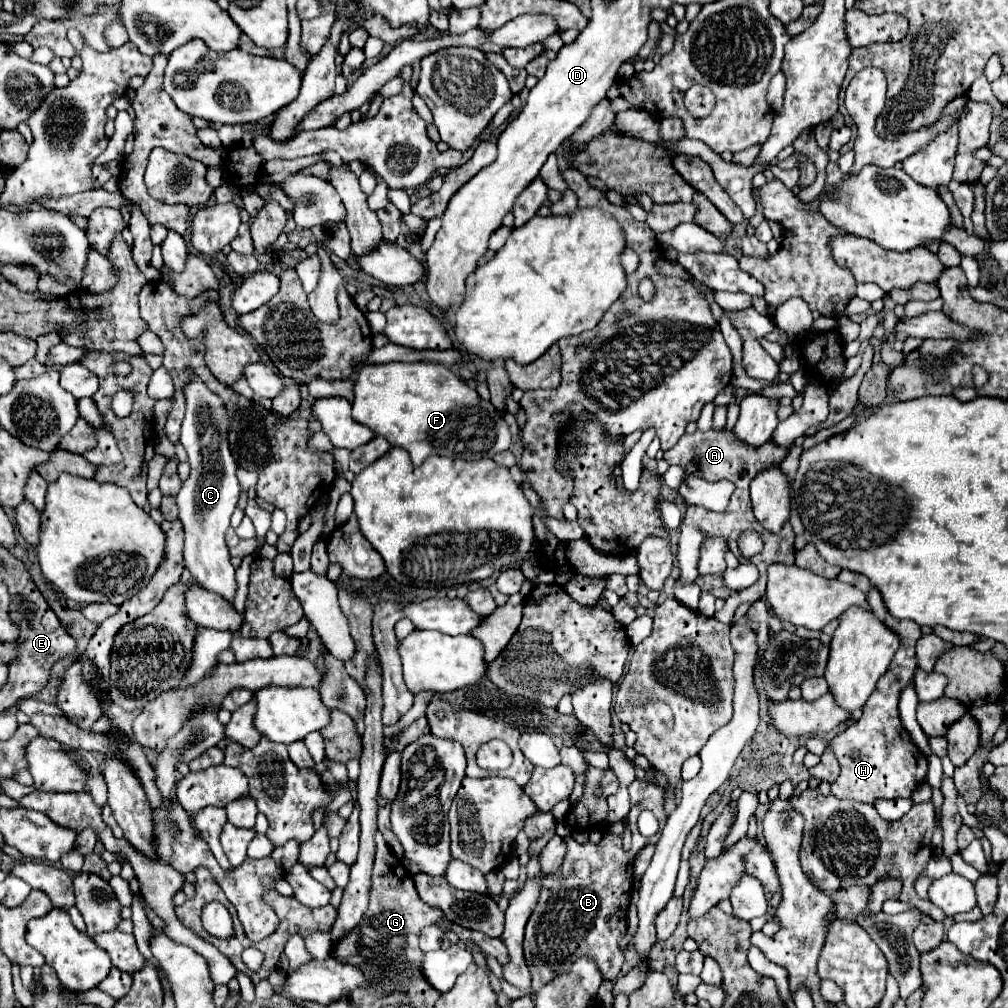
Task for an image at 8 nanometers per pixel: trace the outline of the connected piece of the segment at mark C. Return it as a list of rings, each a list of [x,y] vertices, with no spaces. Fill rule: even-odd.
[[[189,372],[189,382],[183,386],[183,396],[187,402],[187,410],[185,410],[185,418],[181,424],[181,444],[187,450],[189,456],[189,466],[191,466],[191,476],[183,482],[183,488],[177,494],[177,506],[179,506],[179,520],[183,522],[185,528],[185,566],[191,570],[191,576],[209,592],[217,592],[223,594],[223,598],[227,598],[229,602],[233,602],[235,596],[235,568],[229,562],[229,550],[225,544],[225,532],[229,528],[229,518],[237,506],[239,500],[239,480],[235,476],[237,470],[237,462],[231,454],[229,448],[229,416],[227,416],[227,408],[225,402],[213,394],[205,382]]]

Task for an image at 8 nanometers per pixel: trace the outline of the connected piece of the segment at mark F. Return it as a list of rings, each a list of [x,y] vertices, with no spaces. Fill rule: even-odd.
[[[389,362],[389,364],[367,364],[359,368],[355,380],[355,402],[353,418],[377,436],[385,436],[391,446],[401,446],[411,454],[415,466],[421,466],[429,454],[451,456],[451,458],[493,458],[497,452],[503,452],[511,444],[511,432],[503,416],[491,402],[479,398],[479,394],[459,380],[447,366],[429,364],[429,362]]]

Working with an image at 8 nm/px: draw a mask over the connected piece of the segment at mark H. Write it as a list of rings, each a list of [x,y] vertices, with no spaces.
[[[869,588],[867,602],[889,628],[899,632],[901,646],[889,670],[879,678],[873,696],[867,700],[861,720],[857,720],[831,740],[831,748],[841,764],[841,774],[831,784],[831,794],[839,798],[851,798],[873,804],[877,798],[897,798],[897,796],[909,798],[911,792],[917,786],[921,786],[927,778],[927,756],[913,744],[911,736],[907,734],[907,730],[899,720],[899,708],[897,708],[901,690],[911,682],[917,670],[915,642],[921,638],[921,628],[911,620],[893,618],[881,600],[881,594],[875,588]]]

